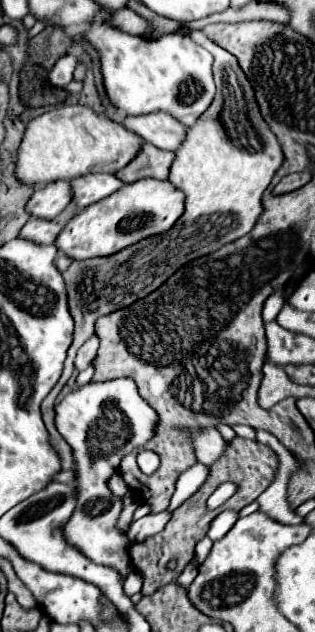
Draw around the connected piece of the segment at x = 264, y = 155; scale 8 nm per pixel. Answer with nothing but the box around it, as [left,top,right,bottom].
[56,30,284,388]

